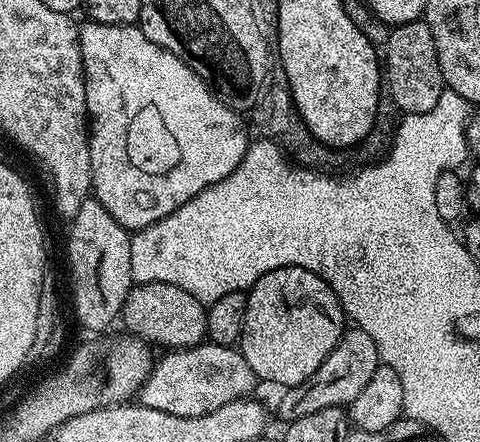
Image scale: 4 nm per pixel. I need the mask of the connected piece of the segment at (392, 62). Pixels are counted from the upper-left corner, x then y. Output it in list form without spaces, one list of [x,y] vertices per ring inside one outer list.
[[[423,20],[403,22],[401,26],[392,26],[389,29],[388,42],[382,47],[382,82],[386,87],[386,94],[393,98],[401,115],[430,112],[430,108],[438,104],[438,96],[442,96],[446,87],[442,68],[438,68],[438,52],[434,48],[434,36],[427,22]]]

